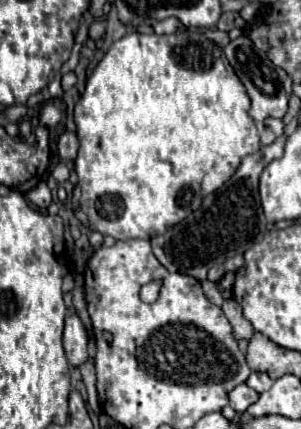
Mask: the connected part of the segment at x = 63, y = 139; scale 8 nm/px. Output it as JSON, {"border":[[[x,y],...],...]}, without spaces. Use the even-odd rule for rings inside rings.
{"border":[[[61,133],[59,141],[57,141],[57,151],[59,151],[59,157],[65,159],[65,161],[71,161],[77,157],[77,149],[79,149],[79,141],[77,141],[77,135],[75,133]]]}

